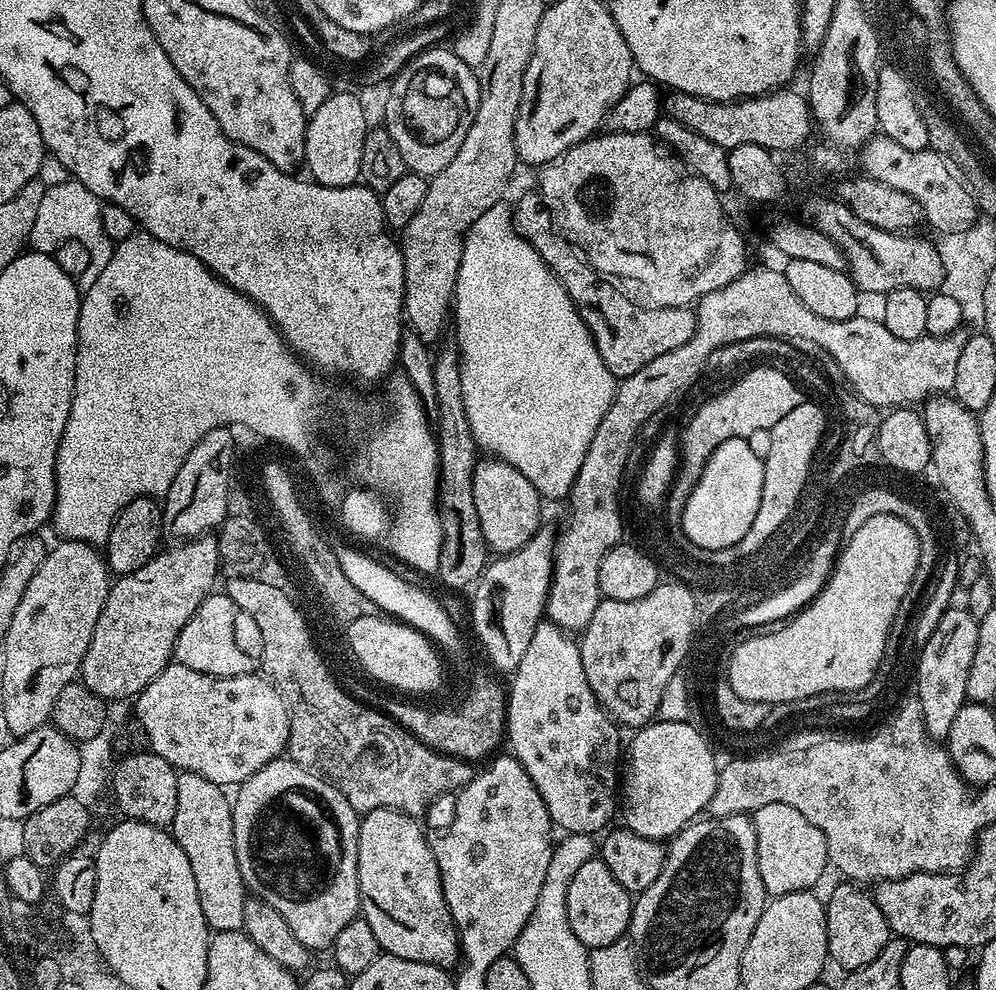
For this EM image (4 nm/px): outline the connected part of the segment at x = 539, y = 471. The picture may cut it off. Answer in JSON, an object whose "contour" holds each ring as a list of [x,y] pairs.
{"contour":[[[498,203],[484,214],[464,235],[464,249],[461,254],[461,266],[458,267],[458,276],[454,297],[454,318],[456,314],[456,341],[454,347],[460,354],[460,374],[462,376],[462,402],[466,408],[466,418],[470,424],[472,437],[476,440],[477,449],[484,448],[489,457],[505,460],[514,466],[539,490],[541,497],[563,501],[572,491],[578,470],[586,458],[586,450],[590,450],[590,438],[594,438],[594,430],[598,430],[606,410],[610,410],[610,402],[614,402],[618,377],[602,362],[602,354],[598,354],[598,346],[584,324],[576,304],[566,294],[560,279],[551,272],[542,262],[538,250],[530,246],[512,225],[512,214],[507,203]]]}

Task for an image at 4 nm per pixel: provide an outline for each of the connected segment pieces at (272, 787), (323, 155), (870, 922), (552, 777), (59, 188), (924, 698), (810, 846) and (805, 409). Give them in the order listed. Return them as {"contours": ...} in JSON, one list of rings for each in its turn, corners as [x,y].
{"contours":[[[[287,758],[271,760],[269,764],[262,766],[262,770],[250,774],[250,778],[243,780],[235,789],[235,792],[232,800],[234,854],[238,858],[238,870],[240,871],[240,877],[244,879],[245,889],[251,895],[264,900],[270,906],[274,906],[274,910],[278,910],[278,914],[282,914],[282,918],[286,918],[286,926],[290,926],[290,930],[294,930],[294,938],[298,938],[298,942],[302,942],[302,946],[306,946],[309,950],[316,950],[316,948],[331,949],[334,938],[338,938],[338,934],[341,933],[342,929],[351,920],[357,919],[360,912],[358,834],[360,833],[361,817],[350,806],[350,802],[346,802],[346,798],[337,790],[335,784],[329,784],[324,777],[316,775],[309,768],[304,768],[301,764],[296,764],[293,760]]],[[[340,90],[333,91],[330,98],[326,98],[326,102],[322,102],[322,106],[318,106],[318,110],[314,110],[312,116],[307,117],[308,129],[306,130],[306,154],[304,155],[304,164],[309,168],[311,179],[315,183],[326,186],[327,188],[350,188],[353,187],[360,180],[360,167],[362,166],[362,144],[366,142],[366,134],[368,133],[369,126],[366,124],[365,115],[362,114],[362,107],[359,98],[355,91],[340,92]]],[[[840,882],[829,896],[826,896],[826,934],[828,935],[828,954],[831,963],[843,970],[851,970],[866,966],[866,962],[874,962],[878,954],[882,954],[882,946],[890,939],[888,923],[882,918],[882,910],[878,910],[875,895],[863,892],[856,882]]],[[[541,622],[536,627],[534,638],[530,638],[530,646],[526,646],[526,654],[522,654],[522,662],[518,662],[515,672],[511,673],[510,680],[512,688],[510,684],[506,692],[506,740],[509,745],[512,743],[511,755],[524,767],[526,774],[530,774],[530,782],[534,782],[538,794],[542,796],[542,802],[546,802],[546,810],[553,825],[561,833],[577,832],[584,836],[607,829],[613,823],[612,815],[615,817],[618,812],[618,769],[622,764],[621,729],[596,701],[594,690],[590,690],[590,682],[586,682],[579,643],[557,624]]],[[[51,154],[45,155],[42,166],[39,167],[37,179],[45,184],[42,194],[42,207],[38,209],[38,218],[34,221],[34,230],[30,230],[28,243],[33,252],[54,254],[62,242],[77,240],[90,250],[90,266],[88,272],[78,277],[78,287],[81,293],[88,292],[90,286],[98,279],[98,272],[104,269],[104,264],[110,262],[114,247],[110,238],[106,238],[106,230],[102,230],[101,201],[82,182],[69,177],[68,171],[58,158]]],[[[949,606],[938,619],[924,648],[918,653],[920,661],[916,664],[914,699],[922,706],[924,725],[933,741],[947,741],[954,714],[958,714],[958,710],[962,710],[968,700],[966,674],[970,670],[970,661],[974,658],[974,649],[978,647],[979,625],[980,621],[969,614],[967,607]]],[[[774,802],[770,806],[762,806],[757,812],[751,813],[750,819],[756,835],[756,853],[758,854],[758,874],[762,874],[762,886],[769,897],[775,898],[806,892],[815,889],[816,883],[824,876],[824,871],[829,871],[830,861],[826,838],[814,822],[809,822],[794,806],[786,806],[782,802]]],[[[802,402],[790,414],[779,420],[770,430],[772,441],[768,444],[768,456],[763,457],[764,462],[764,485],[762,486],[762,502],[758,506],[758,514],[754,514],[754,522],[750,530],[746,530],[744,537],[732,546],[732,552],[752,552],[760,540],[769,536],[773,529],[777,528],[788,516],[792,508],[793,500],[796,500],[797,492],[800,491],[801,480],[804,480],[805,469],[808,466],[808,457],[811,456],[813,444],[820,434],[820,420],[825,416],[825,409],[816,404]]]]}

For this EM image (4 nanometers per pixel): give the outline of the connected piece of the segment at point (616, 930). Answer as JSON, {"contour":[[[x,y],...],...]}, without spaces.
{"contour":[[[599,858],[584,862],[574,873],[567,891],[566,907],[569,914],[570,928],[574,935],[589,950],[610,946],[614,942],[625,939],[628,926],[632,923],[633,893],[618,886],[614,874]]]}

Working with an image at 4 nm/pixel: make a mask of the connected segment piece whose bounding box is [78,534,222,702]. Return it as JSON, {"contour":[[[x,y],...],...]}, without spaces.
{"contour":[[[205,534],[194,540],[173,544],[176,544],[173,548],[165,547],[157,551],[152,560],[146,562],[146,566],[128,576],[119,577],[108,589],[102,614],[98,614],[92,641],[78,673],[84,685],[106,702],[128,699],[131,701],[139,696],[141,690],[173,659],[176,639],[178,634],[182,634],[182,626],[190,622],[190,618],[198,610],[198,606],[202,606],[205,598],[213,595],[215,588],[212,587],[216,584],[216,575],[221,575],[222,572],[219,539],[215,535]]]}

